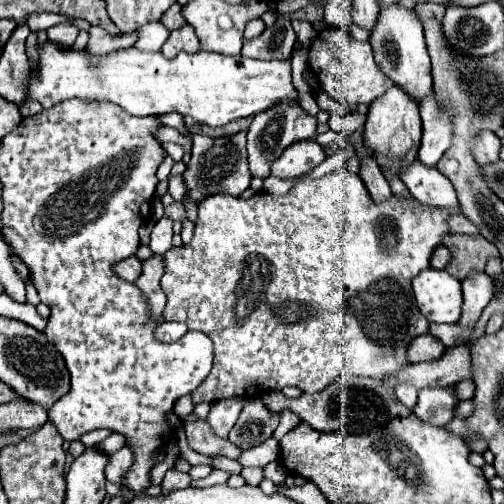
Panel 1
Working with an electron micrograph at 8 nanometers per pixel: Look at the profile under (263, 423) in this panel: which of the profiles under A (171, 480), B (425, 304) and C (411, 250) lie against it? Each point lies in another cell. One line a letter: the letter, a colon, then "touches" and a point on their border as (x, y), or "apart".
A: apart
B: apart
C: touches (252, 397)

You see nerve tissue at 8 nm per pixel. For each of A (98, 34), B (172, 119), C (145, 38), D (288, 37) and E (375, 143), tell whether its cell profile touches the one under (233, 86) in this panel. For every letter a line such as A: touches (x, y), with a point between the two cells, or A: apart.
A: touches (102, 53)
B: touches (173, 111)
C: touches (146, 51)
D: touches (262, 59)
E: apart

